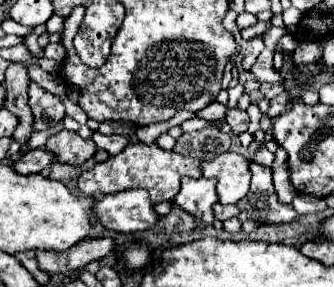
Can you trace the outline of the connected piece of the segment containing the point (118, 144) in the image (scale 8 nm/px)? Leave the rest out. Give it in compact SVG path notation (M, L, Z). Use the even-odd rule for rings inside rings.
M93 132L93 142L97 144L97 148L101 150L107 150L111 156L113 154L119 154L127 144L129 144L129 136L123 136L123 134L111 134L111 136L103 136L99 132Z

